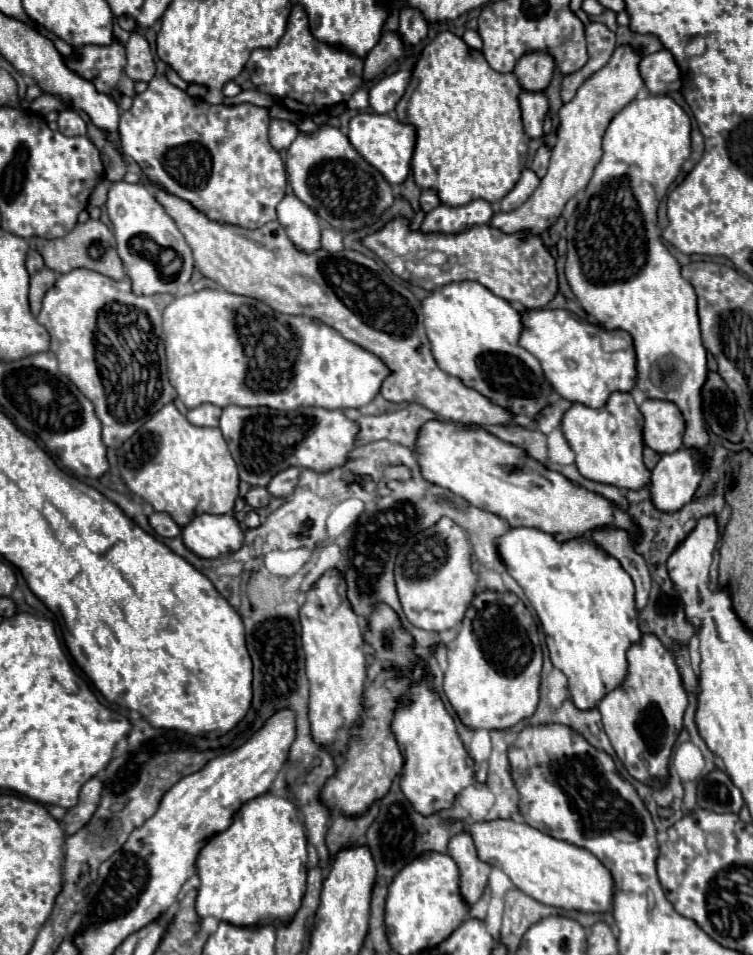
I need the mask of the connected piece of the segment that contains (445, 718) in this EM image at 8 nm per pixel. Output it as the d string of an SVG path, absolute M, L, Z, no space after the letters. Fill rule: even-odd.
M431 676L409 688L409 706L397 708L391 730L399 742L405 758L401 772L401 790L409 798L415 810L421 814L435 814L453 806L455 796L465 788L475 784L475 762L467 754L453 718L445 710L441 698L431 690Z

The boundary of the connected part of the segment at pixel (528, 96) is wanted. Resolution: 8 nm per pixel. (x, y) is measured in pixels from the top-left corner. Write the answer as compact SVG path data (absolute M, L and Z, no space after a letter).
M521 90L519 106L521 106L523 126L525 126L527 136L529 138L541 138L543 136L543 118L545 118L547 108L549 108L545 92Z

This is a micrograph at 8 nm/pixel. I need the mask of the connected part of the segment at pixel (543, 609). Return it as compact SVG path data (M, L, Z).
M511 528L507 534L497 538L497 548L501 560L507 566L507 572L523 588L525 596L539 616L551 662L567 676L573 704L579 710L597 708L597 702L601 702L609 690L615 690L621 686L621 682L625 682L625 674L629 674L625 654L629 646L641 640L631 576L615 558L607 556L595 544L589 544L585 536L573 538L569 542L557 542L551 534L545 534L537 528Z

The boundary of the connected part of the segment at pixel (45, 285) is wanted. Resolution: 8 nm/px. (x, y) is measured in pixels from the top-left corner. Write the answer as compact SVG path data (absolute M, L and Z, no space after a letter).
M43 269L31 276L31 290L29 290L29 304L31 304L31 312L37 316L41 310L41 300L45 296L45 292L53 286L57 279L56 274L49 270Z

